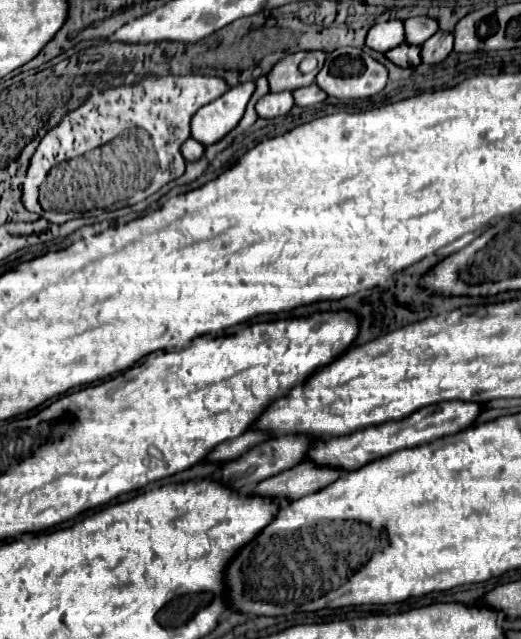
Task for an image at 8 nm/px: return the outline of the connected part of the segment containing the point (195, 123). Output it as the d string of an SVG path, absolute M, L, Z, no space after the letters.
M255 81L231 87L213 103L201 107L191 119L191 137L203 145L221 141L241 121L245 107L255 91Z

